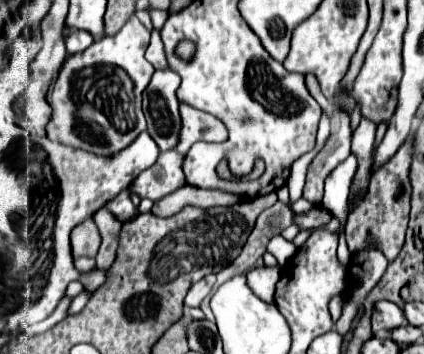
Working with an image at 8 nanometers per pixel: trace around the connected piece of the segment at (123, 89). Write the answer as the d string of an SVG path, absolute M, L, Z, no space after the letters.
M133 16L119 34L95 40L83 54L75 54L63 62L63 70L59 70L51 96L47 99L53 106L53 118L47 124L47 136L51 140L91 154L111 156L127 148L147 128L145 114L141 110L141 94L155 72L155 68L145 60L149 36L149 30L137 20L137 16Z

